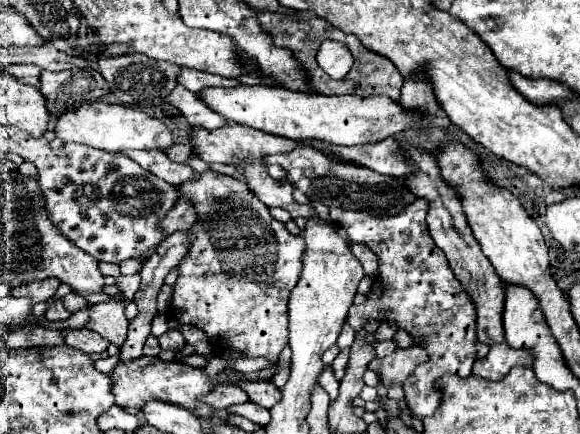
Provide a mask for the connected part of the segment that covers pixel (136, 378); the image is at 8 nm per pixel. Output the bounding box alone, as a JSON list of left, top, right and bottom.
[111,355,213,417]

